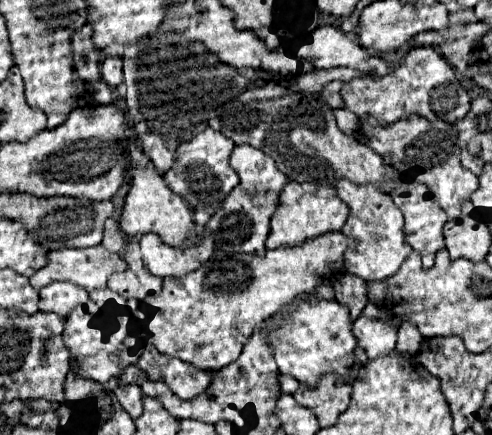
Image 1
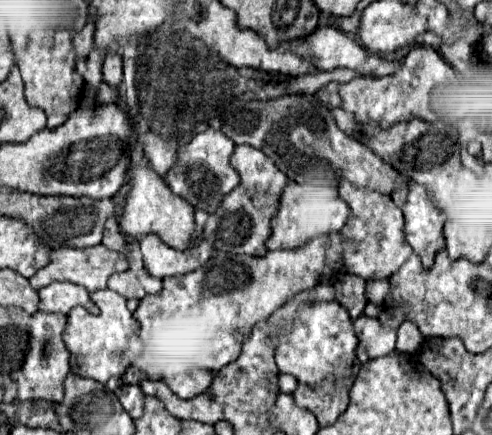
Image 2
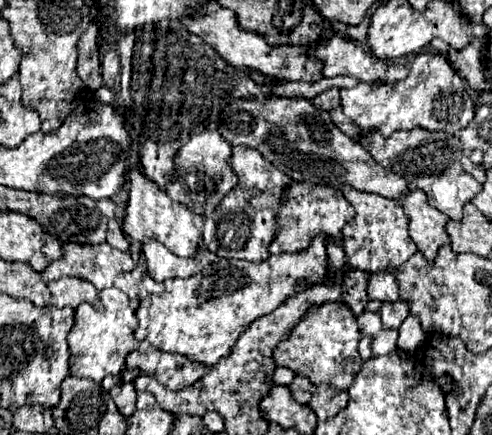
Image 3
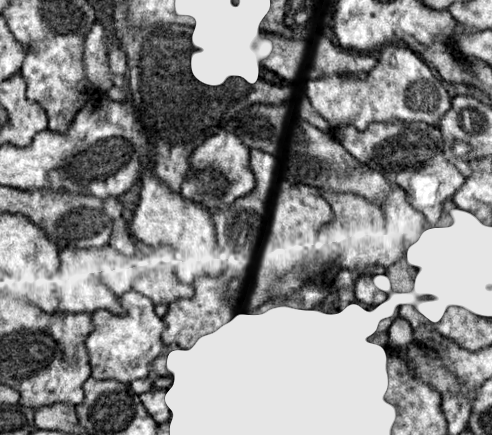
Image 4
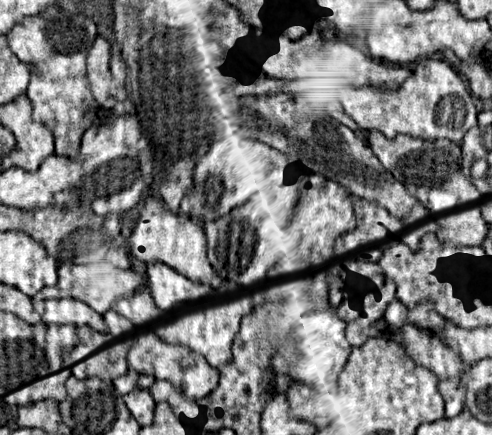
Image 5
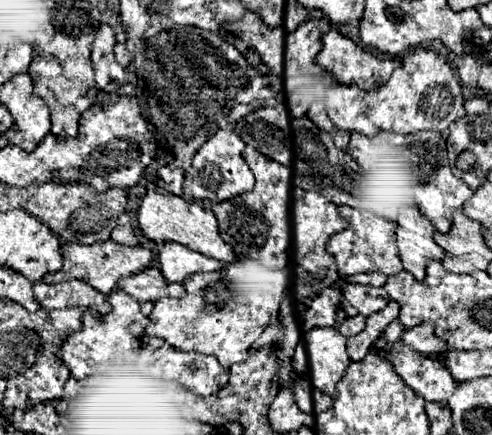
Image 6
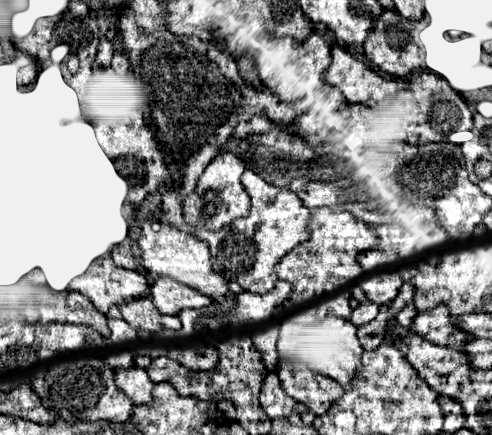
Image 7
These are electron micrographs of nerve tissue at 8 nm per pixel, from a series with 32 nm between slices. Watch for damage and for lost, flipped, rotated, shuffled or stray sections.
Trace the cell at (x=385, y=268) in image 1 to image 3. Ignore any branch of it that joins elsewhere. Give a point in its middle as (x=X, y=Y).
(x=379, y=238)

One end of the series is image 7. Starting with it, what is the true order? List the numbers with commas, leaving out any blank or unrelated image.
7, 6, 5, 4, 3, 2, 1

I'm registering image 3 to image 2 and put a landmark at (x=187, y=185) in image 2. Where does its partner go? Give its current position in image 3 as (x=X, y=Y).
(x=183, y=190)

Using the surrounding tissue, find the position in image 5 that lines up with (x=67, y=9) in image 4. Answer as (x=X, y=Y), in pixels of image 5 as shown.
(x=69, y=27)

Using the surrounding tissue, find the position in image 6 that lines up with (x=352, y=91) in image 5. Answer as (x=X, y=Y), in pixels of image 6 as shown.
(x=339, y=87)

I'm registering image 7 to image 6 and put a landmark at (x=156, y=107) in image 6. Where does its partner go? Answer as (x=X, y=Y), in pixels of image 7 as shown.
(x=157, y=121)

